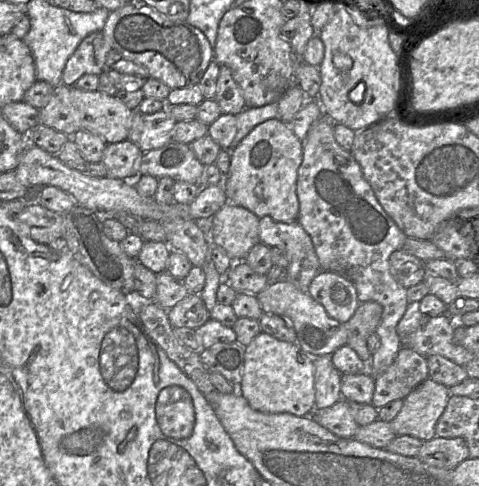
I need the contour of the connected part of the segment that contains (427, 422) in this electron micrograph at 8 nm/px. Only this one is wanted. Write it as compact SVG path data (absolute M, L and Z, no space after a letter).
M427 378L414 388L404 399L399 413L389 423L396 436L409 435L422 441L429 441L436 437L435 427L445 410L450 397L449 388L431 378Z

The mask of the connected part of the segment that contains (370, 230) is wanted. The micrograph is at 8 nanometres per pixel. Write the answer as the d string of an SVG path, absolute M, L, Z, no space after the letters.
M323 114L311 125L305 140L302 141L303 142L303 161L298 170L298 180L297 180L297 196L299 200L299 215L298 215L297 222L303 227L303 229L311 237L316 255L320 263L321 270L335 272L350 279L356 287L357 296L360 303L374 301L374 302L379 303L383 308L381 322L375 331L378 334L379 339L380 339L379 347L376 350L376 352L372 355L371 362L369 364L369 371L367 371L367 373L369 373L370 375L374 377L384 372L393 363L398 351L402 347L400 337L397 332L397 326L408 306L407 288L399 284L397 280L394 278L394 276L392 275L390 271L389 257L393 252L402 248L402 245L407 239L407 237L400 230L400 228L397 226L394 220L387 214L387 212L384 210L384 208L381 206L381 204L377 200L370 184L366 181L366 179L364 178L362 174L360 165L357 163L353 155L350 152L344 150L335 140L334 124L339 124L339 123L333 123L325 114Z

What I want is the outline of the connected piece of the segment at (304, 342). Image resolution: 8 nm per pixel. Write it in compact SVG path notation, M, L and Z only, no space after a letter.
M289 280L268 285L256 297L264 313L281 316L294 327L298 345L309 355L332 355L338 348L347 344L345 324L330 317L320 303Z

